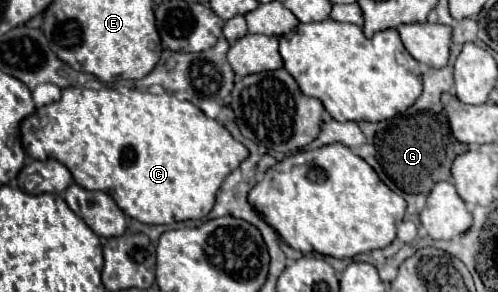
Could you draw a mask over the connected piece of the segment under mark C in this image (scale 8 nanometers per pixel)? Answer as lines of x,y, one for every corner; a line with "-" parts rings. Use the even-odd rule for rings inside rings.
89,77
91,86
62,89
58,101
20,123
24,151
32,159
60,161
80,187
110,193
116,205
140,223
170,225
206,217
224,177
248,157
248,149
218,125
214,101
196,103
186,91
177,96
177,91
159,85
144,87
140,79
107,84

